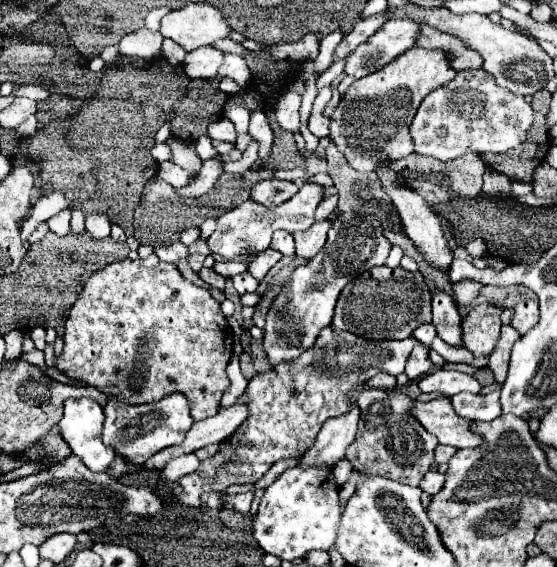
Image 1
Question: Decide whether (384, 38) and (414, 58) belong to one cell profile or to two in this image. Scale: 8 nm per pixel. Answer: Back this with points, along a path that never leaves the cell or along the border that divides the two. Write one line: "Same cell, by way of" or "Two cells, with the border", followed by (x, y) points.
Two cells, with the border (356, 80), (369, 76), (372, 72), (376, 72), (376, 70), (395, 60), (400, 54), (407, 52), (410, 48), (417, 47)

